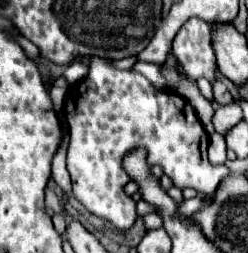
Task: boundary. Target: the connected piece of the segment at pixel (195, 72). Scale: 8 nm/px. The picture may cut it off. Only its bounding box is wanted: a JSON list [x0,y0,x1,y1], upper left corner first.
[172,17,218,83]

